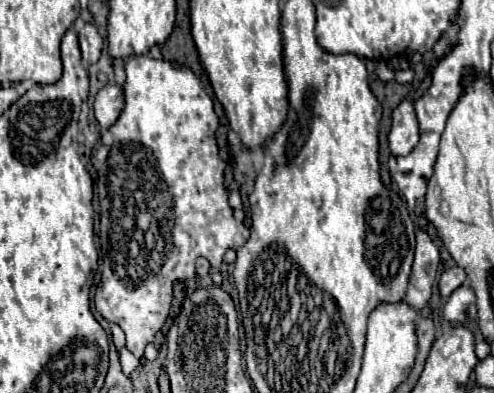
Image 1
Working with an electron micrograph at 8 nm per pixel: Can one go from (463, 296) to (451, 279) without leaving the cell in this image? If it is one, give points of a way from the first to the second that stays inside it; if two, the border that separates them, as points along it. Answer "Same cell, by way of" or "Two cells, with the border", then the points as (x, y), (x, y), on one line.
Two cells, with the border (444, 301), (446, 299), (449, 299), (449, 296), (455, 290), (457, 290), (457, 288), (459, 288), (461, 284), (467, 282)

